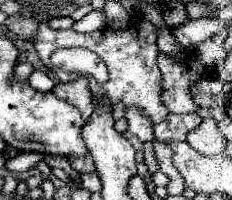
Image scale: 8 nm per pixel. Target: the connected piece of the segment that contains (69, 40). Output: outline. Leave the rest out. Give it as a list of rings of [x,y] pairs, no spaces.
[[[135,16],[133,24],[127,30],[95,30],[89,34],[79,34],[75,30],[53,30],[47,26],[47,22],[39,22],[39,30],[37,30],[37,38],[33,40],[33,46],[41,58],[41,62],[51,68],[49,56],[51,52],[55,52],[57,48],[73,48],[73,46],[81,46],[81,48],[89,48],[95,54],[99,54],[99,58],[105,62],[107,70],[109,70],[109,82],[105,82],[103,86],[95,84],[91,88],[93,98],[97,96],[109,96],[111,102],[115,104],[117,98],[129,108],[129,106],[139,106],[143,110],[145,116],[149,116],[155,124],[159,124],[167,114],[167,106],[161,100],[161,73],[157,66],[157,28],[143,20],[141,16]]]

